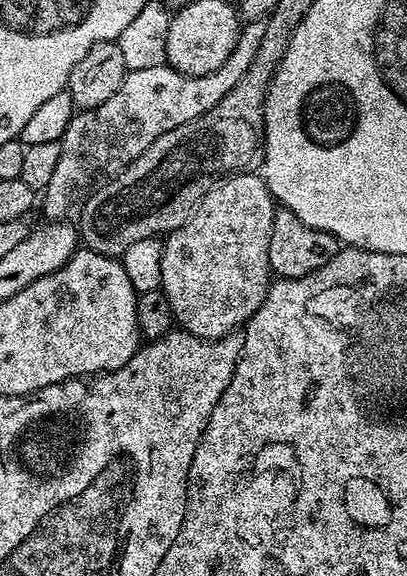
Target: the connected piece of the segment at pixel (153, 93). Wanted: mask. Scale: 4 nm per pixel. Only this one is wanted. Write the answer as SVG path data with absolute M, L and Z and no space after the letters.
M262 21L246 23L240 29L237 44L233 44L233 52L229 52L225 64L221 64L221 68L217 68L217 72L209 72L205 76L188 78L166 64L153 68L128 70L121 88L117 88L117 92L113 92L113 96L109 96L109 100L105 100L105 104L92 110L79 110L71 119L69 128L65 128L62 138L58 141L61 156L57 159L57 168L53 172L53 177L49 179L49 184L41 192L41 210L43 206L44 216L55 218L47 220L63 220L59 218L65 217L70 212L71 205L74 204L75 197L79 194L79 186L92 185L91 187L94 187L100 180L118 174L130 162L137 160L137 156L141 156L141 152L145 152L145 148L149 148L149 144L153 144L153 140L165 136L165 132L173 132L173 128L181 128L181 124L189 124L189 120L197 120L197 116L201 116L205 112L209 112L209 108L221 104L221 100L225 100L225 96L229 96L229 92L233 88L237 88L237 84L241 80L241 76L245 76L249 64L253 64L253 56L257 56L257 48L261 45L262 35Z

